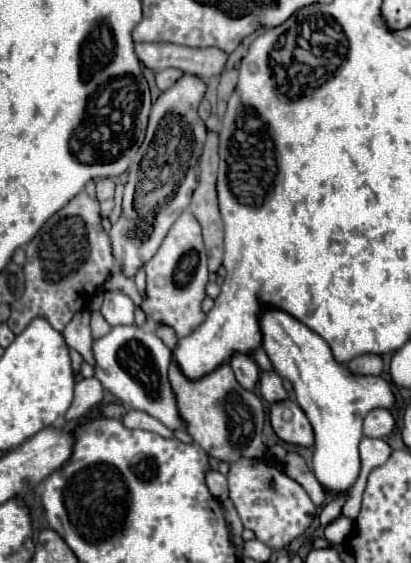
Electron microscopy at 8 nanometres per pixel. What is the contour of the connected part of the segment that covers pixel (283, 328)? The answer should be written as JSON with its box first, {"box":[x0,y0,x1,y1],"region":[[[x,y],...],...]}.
{"box":[261,310,395,494],"region":[[[281,310],[261,314],[263,350],[271,358],[275,372],[293,384],[295,400],[307,414],[313,432],[313,474],[321,486],[333,494],[347,492],[359,474],[359,436],[363,418],[373,408],[393,408],[395,394],[381,376],[353,376],[347,366],[333,360],[329,344],[305,324]]]}

